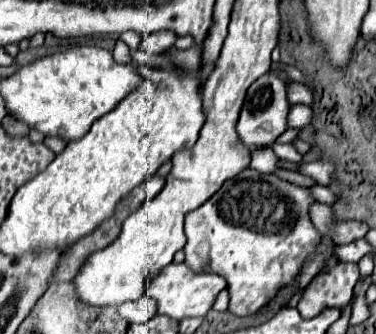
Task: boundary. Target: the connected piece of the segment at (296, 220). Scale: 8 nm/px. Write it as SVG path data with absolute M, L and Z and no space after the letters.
M245 169L235 179L225 181L223 187L207 203L195 209L199 213L191 211L185 217L185 263L193 267L193 271L211 271L225 277L231 299L229 311L239 317L253 315L263 305L267 305L279 289L291 285L305 259L317 249L321 237L309 217L311 203L315 203L315 199L309 189L283 181L277 175L263 175L255 169Z

